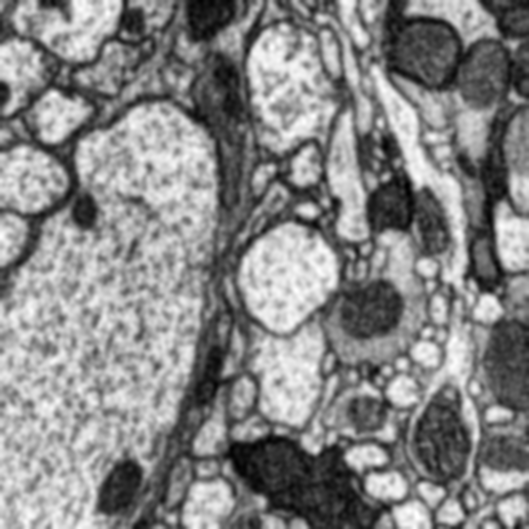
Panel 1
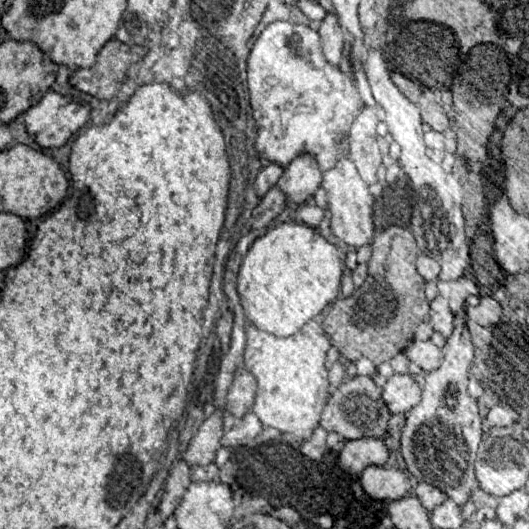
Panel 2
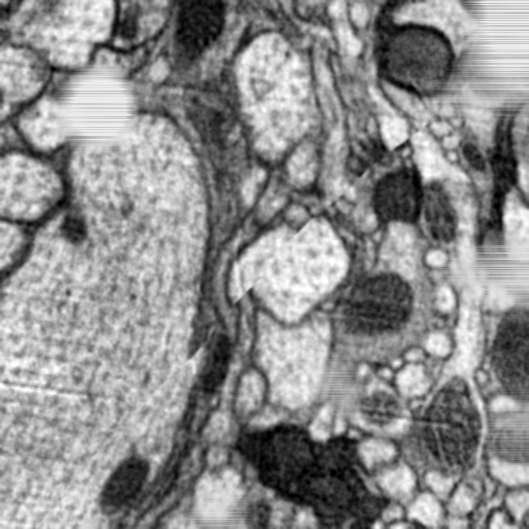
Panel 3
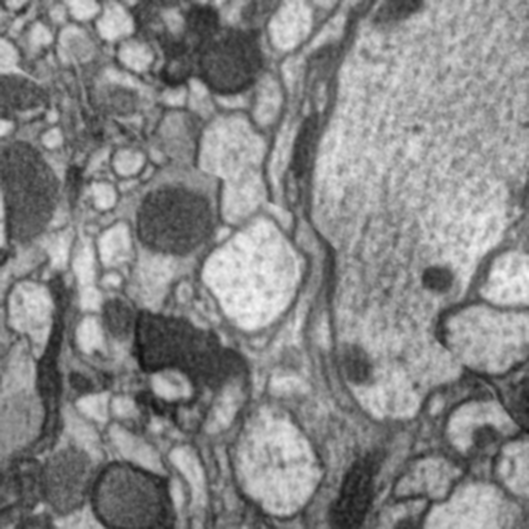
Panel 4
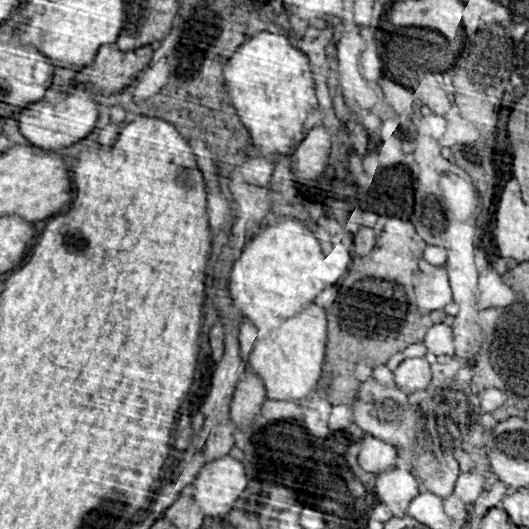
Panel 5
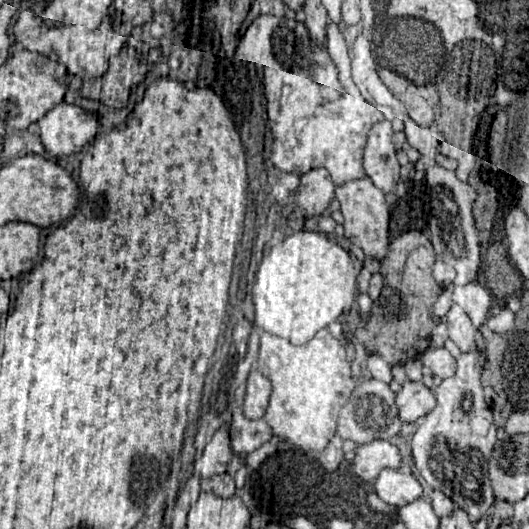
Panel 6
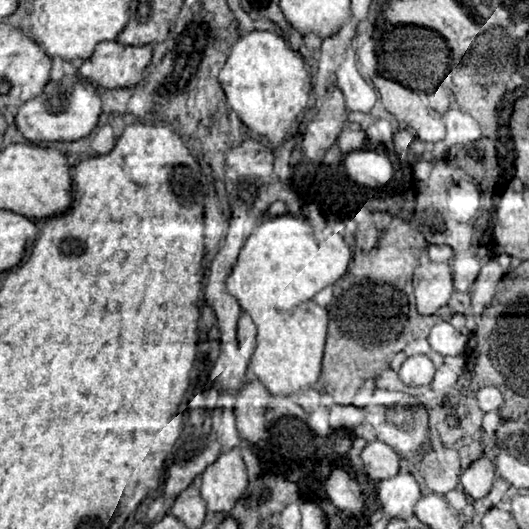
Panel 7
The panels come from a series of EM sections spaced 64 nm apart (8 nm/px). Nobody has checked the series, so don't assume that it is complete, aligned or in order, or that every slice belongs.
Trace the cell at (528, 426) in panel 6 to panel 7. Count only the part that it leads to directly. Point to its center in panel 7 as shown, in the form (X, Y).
(489, 398)

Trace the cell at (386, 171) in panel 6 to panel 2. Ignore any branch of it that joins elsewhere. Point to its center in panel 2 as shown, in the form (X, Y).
(365, 153)

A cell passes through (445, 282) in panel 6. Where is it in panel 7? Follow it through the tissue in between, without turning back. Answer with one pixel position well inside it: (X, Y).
(440, 253)

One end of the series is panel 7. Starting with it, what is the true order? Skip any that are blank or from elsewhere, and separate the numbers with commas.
7, 4, 5, 3, 1, 2, 6

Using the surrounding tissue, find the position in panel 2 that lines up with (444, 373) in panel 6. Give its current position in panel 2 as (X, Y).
(429, 367)

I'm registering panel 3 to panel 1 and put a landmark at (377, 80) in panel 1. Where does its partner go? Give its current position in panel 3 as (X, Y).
(369, 89)

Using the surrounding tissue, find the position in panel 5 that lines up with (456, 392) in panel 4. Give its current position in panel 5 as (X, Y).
(85, 149)

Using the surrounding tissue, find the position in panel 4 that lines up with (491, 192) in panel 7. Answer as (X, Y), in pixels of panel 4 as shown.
(62, 345)

